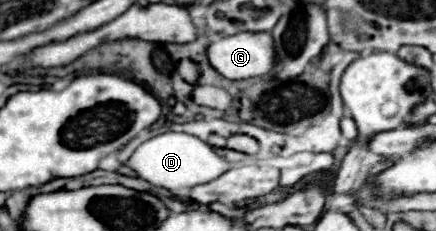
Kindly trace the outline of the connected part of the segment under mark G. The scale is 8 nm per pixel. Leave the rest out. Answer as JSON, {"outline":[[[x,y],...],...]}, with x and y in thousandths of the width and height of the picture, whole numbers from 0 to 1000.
{"outline":[[[548,139],[544,156],[521,156],[498,182],[484,182],[475,199],[475,260],[507,329],[516,329],[525,346],[567,346],[567,338],[585,338],[585,329],[608,329],[631,286],[626,165],[617,139],[594,139],[594,147]]]}

